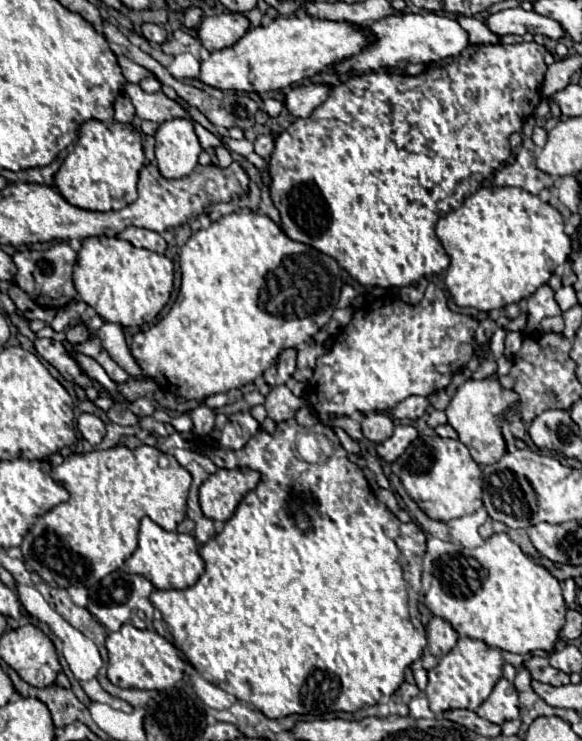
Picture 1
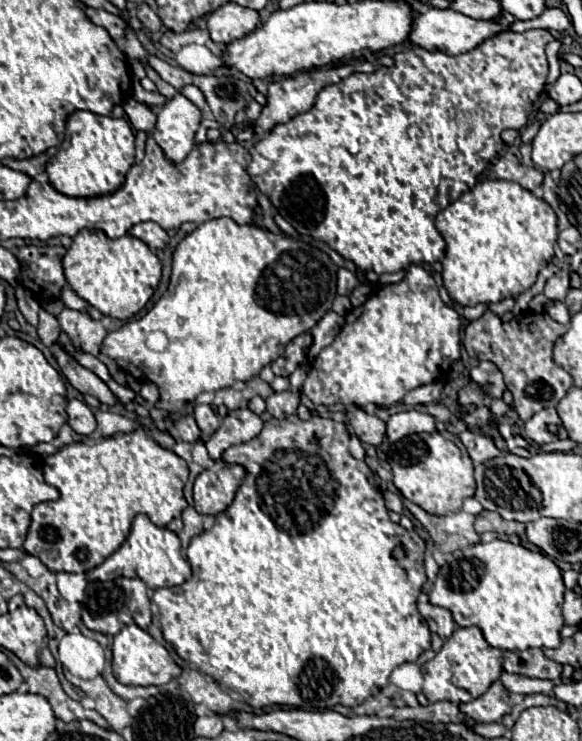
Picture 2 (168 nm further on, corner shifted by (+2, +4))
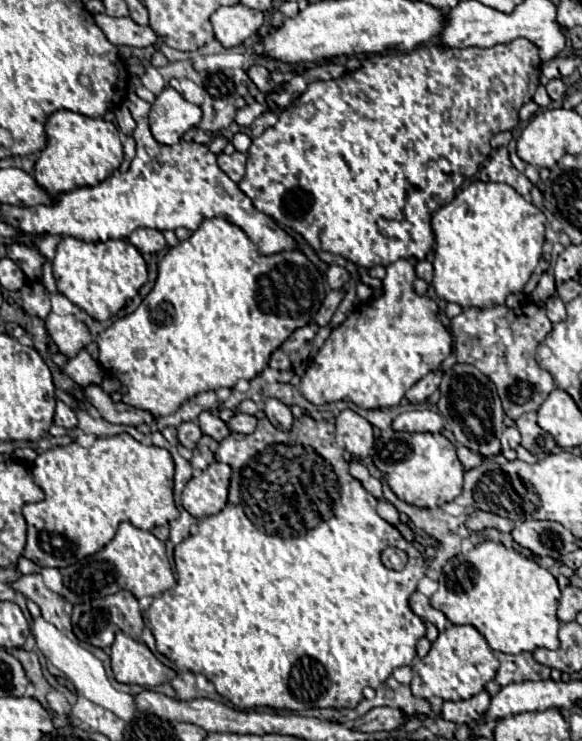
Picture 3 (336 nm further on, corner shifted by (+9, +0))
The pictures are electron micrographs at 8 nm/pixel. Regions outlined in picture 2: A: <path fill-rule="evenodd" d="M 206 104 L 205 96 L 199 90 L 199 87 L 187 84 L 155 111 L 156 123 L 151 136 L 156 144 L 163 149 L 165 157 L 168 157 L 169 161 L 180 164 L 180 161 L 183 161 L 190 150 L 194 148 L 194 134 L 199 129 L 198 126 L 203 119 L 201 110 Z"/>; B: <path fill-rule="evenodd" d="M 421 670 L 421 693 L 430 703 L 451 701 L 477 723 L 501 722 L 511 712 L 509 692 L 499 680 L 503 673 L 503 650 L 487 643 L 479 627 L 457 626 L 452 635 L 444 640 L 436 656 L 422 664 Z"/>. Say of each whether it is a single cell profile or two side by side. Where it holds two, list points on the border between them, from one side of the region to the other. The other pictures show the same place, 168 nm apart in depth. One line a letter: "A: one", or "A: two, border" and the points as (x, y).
A: two, border (179, 91), (190, 100), (201, 109)
B: two, border (499, 680), (496, 680), (477, 697), (467, 702), (461, 702), (458, 705)

